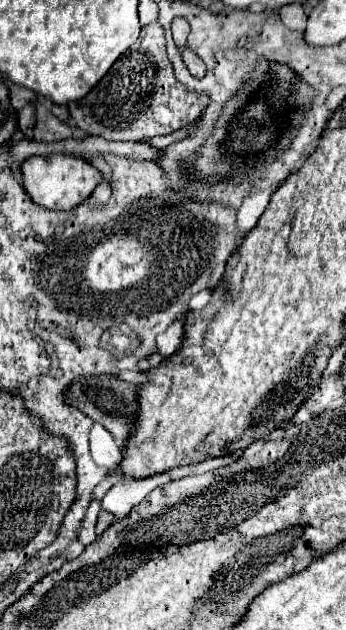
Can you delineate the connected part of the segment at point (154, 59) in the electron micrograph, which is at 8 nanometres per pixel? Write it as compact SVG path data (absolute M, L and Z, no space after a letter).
M152 23L152 25L142 27L138 41L120 55L120 59L110 67L110 71L92 89L92 93L88 93L88 97L84 97L84 101L76 101L76 103L68 105L68 109L70 109L70 117L74 119L74 123L80 129L84 129L88 135L104 137L108 141L140 141L144 137L168 135L176 129L190 125L200 115L200 111L206 107L206 103L208 103L208 99L204 95L188 93L174 79L172 65L166 57L164 29L162 29L160 23Z

